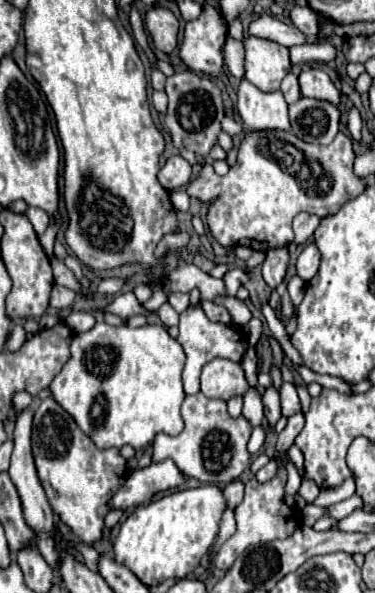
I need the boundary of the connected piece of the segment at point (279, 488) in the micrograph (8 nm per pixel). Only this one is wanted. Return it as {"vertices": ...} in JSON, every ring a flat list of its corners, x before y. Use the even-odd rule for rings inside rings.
{"vertices":[[279,467,277,477,273,477,267,483,259,483,257,479,251,479,245,483,245,499,235,509,237,531,219,547,213,561,217,569,227,571,235,563,235,559,253,543,269,543,275,539,287,539,301,527,301,511,285,503,285,483,287,483,285,467]]}

